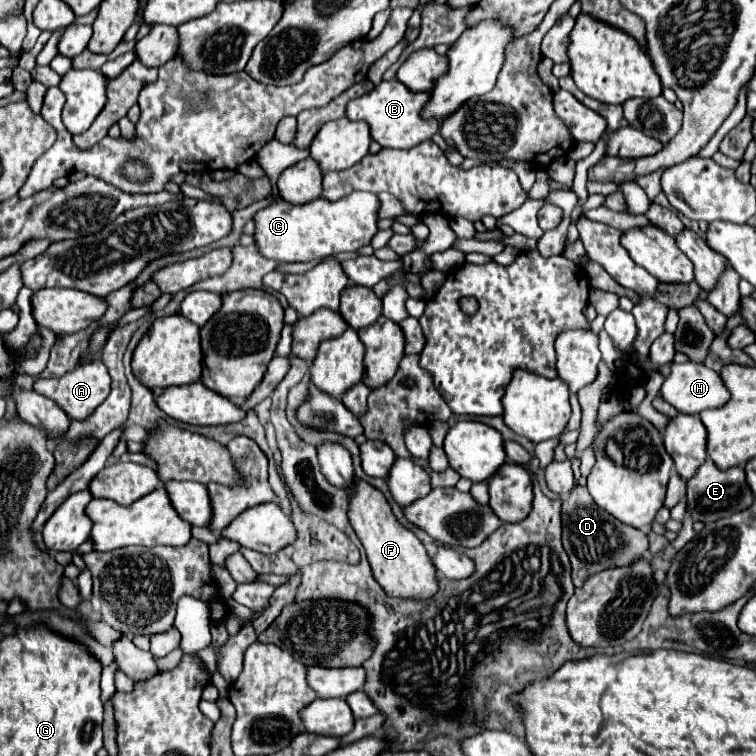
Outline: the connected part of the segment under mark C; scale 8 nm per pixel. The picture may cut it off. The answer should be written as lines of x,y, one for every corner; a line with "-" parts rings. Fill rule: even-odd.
364,191
350,193
338,201
318,197
302,205
292,205
284,199
278,199
260,209
252,217
256,223
254,245
258,247
262,257
280,263
314,261
328,257
332,253
356,251
358,247
368,245
372,235
378,231
376,211
378,211
378,197
372,197
372,193

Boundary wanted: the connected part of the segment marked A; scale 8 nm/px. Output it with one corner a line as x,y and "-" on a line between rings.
90,361
84,365
78,365
74,371
62,375
60,379
36,379
34,389
52,401
56,401
72,419
84,419
88,413
92,413
110,393
110,383
112,379
108,377
108,369
102,361

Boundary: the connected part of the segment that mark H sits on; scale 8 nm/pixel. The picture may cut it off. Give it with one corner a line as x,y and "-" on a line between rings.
672,363
670,375
664,379
662,387
660,387
660,395
672,405
676,407
680,413
694,413
698,415
704,409
714,409
714,407
722,407
724,403
730,401
730,393
722,381
722,377
712,371
710,367
706,367
704,363

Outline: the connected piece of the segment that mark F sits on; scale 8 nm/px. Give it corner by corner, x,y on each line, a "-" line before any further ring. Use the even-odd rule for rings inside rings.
354,479
354,483
356,485
350,489
352,493
348,503
348,519
368,555
376,581
384,587
388,595
402,599
428,599
430,595
434,595
436,569
420,539
394,517
392,507
380,489
362,479

